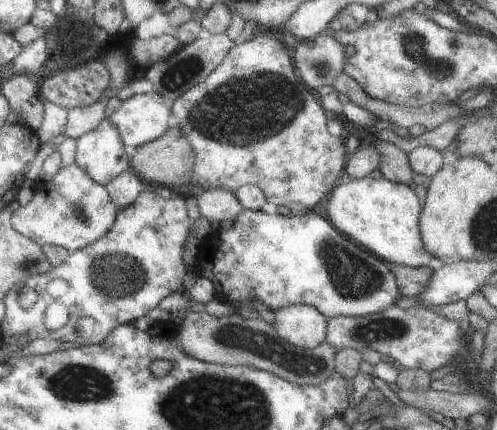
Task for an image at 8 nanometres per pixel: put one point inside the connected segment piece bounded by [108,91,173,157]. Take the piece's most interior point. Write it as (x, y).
(141, 118)

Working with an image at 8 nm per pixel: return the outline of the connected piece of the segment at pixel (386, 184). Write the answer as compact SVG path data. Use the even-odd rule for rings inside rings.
M364 178L340 181L327 196L326 216L344 236L387 263L402 266L434 265L425 249L419 231L422 200L413 186L387 178Z

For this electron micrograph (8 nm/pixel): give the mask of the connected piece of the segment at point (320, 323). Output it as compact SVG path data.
M290 305L273 313L273 327L288 344L301 349L313 349L325 341L328 318L314 307Z

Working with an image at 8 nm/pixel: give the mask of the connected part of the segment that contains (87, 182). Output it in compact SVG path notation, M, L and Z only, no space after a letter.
M75 162L62 167L52 180L40 181L34 189L34 196L25 206L11 214L11 225L17 233L37 242L62 246L72 252L102 238L114 224L118 214L105 186L96 184L88 173Z

